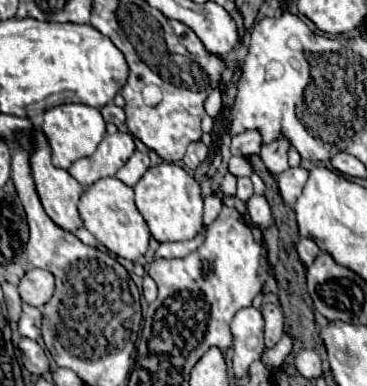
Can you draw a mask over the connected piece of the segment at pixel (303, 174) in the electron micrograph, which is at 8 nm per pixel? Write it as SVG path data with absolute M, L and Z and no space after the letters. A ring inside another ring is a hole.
M296 167L296 169L288 169L284 171L280 177L278 177L278 187L280 187L280 195L282 199L294 207L296 199L300 197L306 181L308 181L308 175L310 171L304 169L304 167Z

